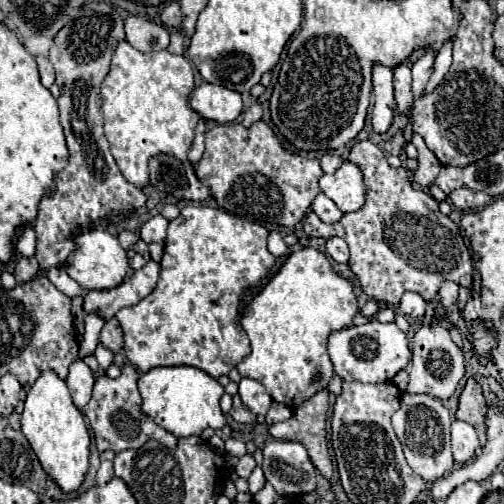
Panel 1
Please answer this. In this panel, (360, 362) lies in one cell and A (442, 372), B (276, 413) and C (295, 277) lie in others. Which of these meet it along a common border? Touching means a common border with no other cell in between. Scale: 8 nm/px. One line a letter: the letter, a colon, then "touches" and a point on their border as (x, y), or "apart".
A: touches (411, 354)
B: apart
C: touches (327, 348)

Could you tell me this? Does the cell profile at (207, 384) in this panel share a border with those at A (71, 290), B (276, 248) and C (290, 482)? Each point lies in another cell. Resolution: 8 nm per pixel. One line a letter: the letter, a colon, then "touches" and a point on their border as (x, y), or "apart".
A: apart
B: apart
C: apart

